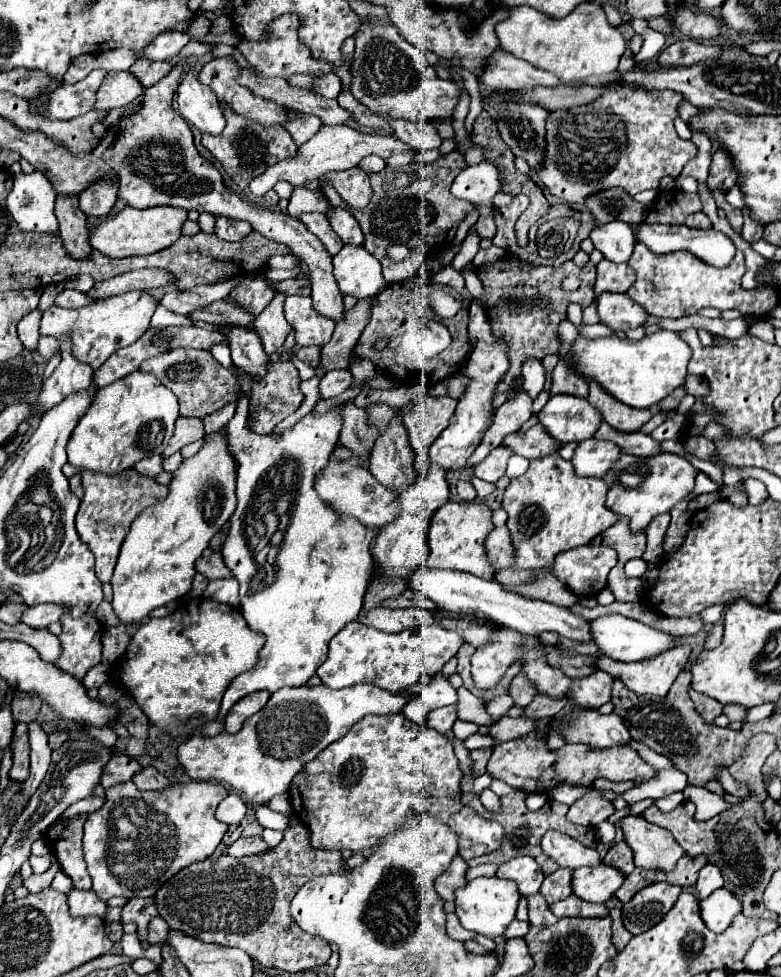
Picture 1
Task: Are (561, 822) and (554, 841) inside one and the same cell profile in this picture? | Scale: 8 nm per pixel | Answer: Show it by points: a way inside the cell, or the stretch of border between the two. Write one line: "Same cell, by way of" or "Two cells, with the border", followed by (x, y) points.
Two cells, with the border (557, 867), (557, 864), (541, 847), (542, 838), (549, 831), (563, 832), (565, 835), (570, 835), (574, 840), (581, 842), (584, 846), (596, 849)

